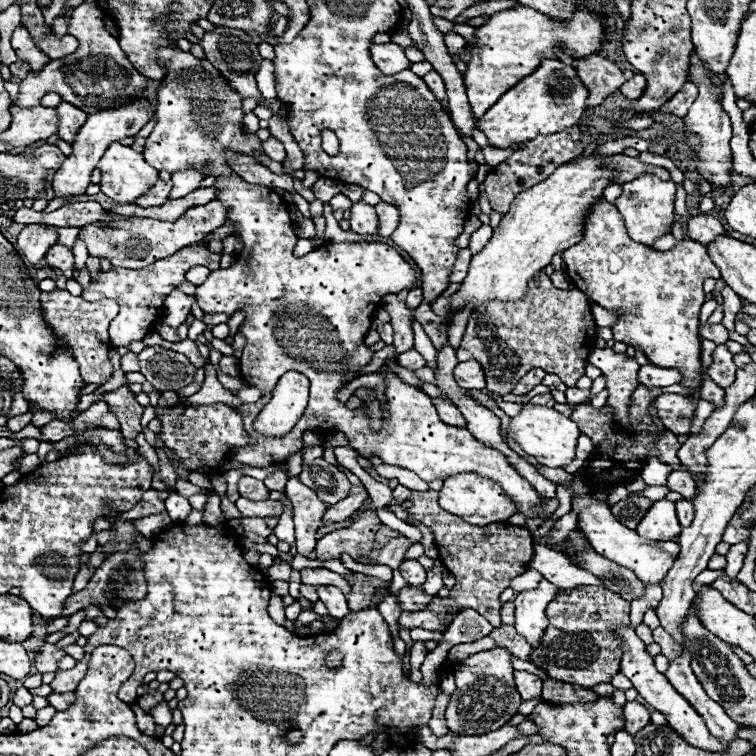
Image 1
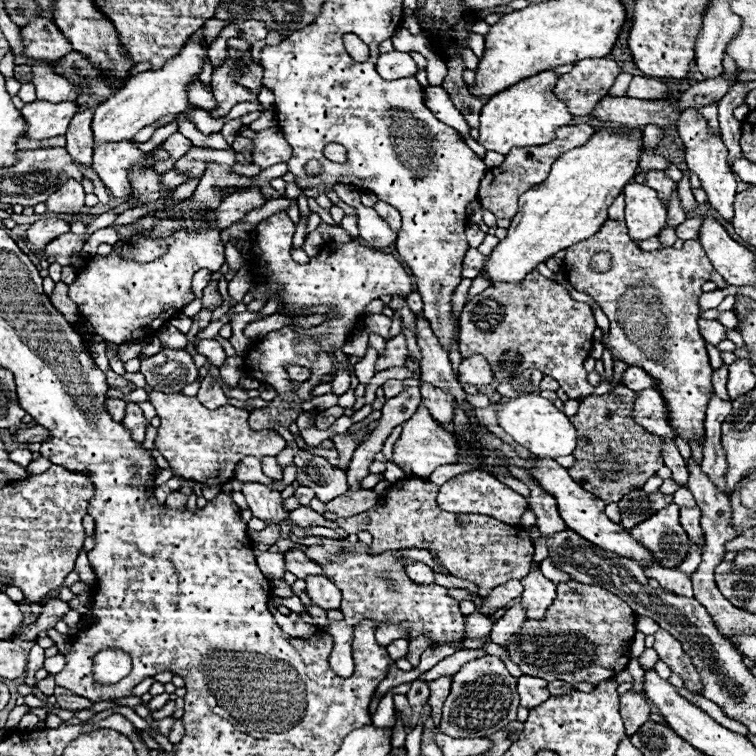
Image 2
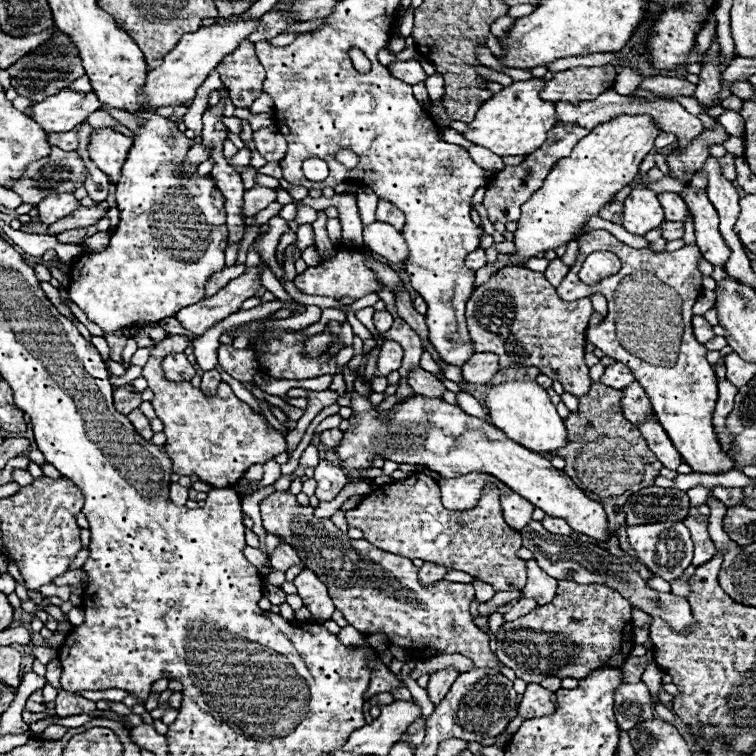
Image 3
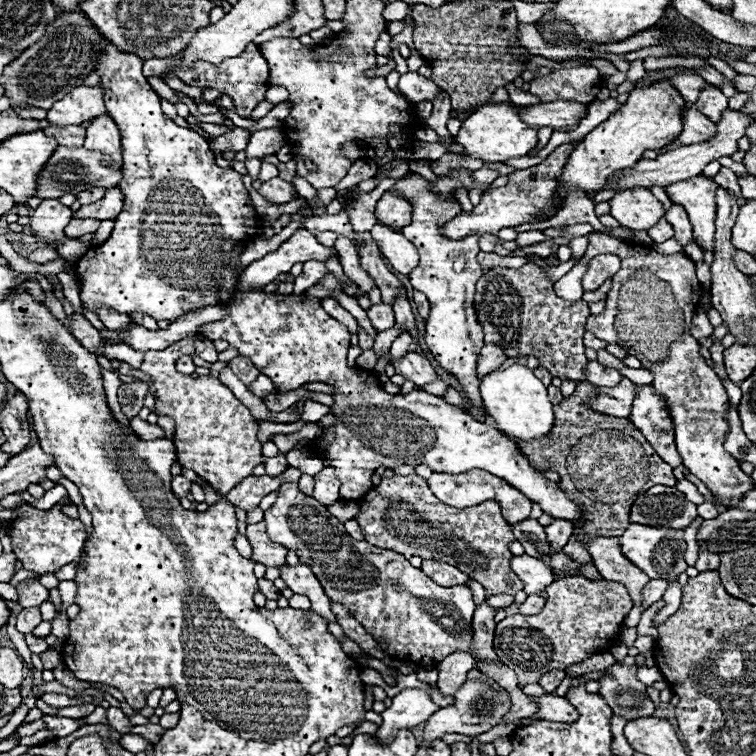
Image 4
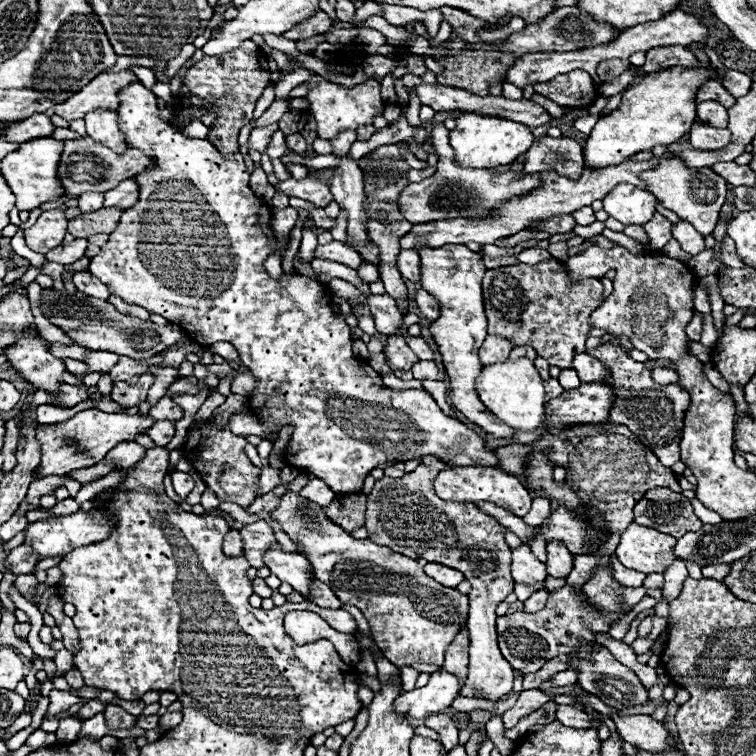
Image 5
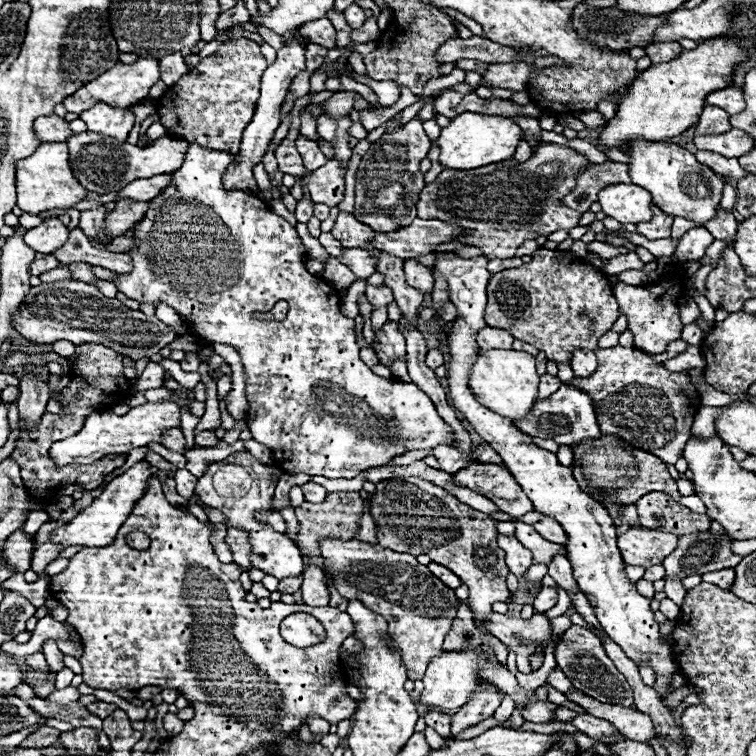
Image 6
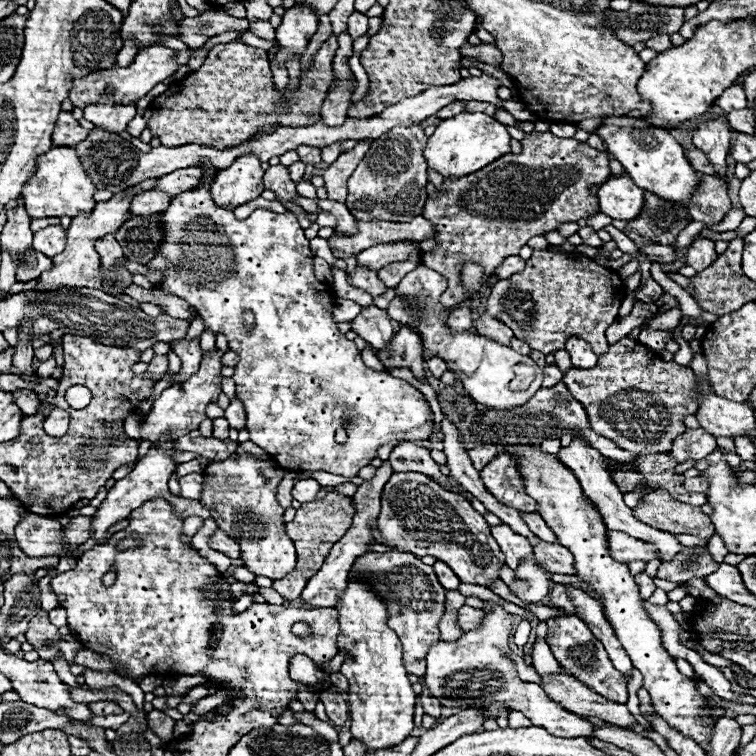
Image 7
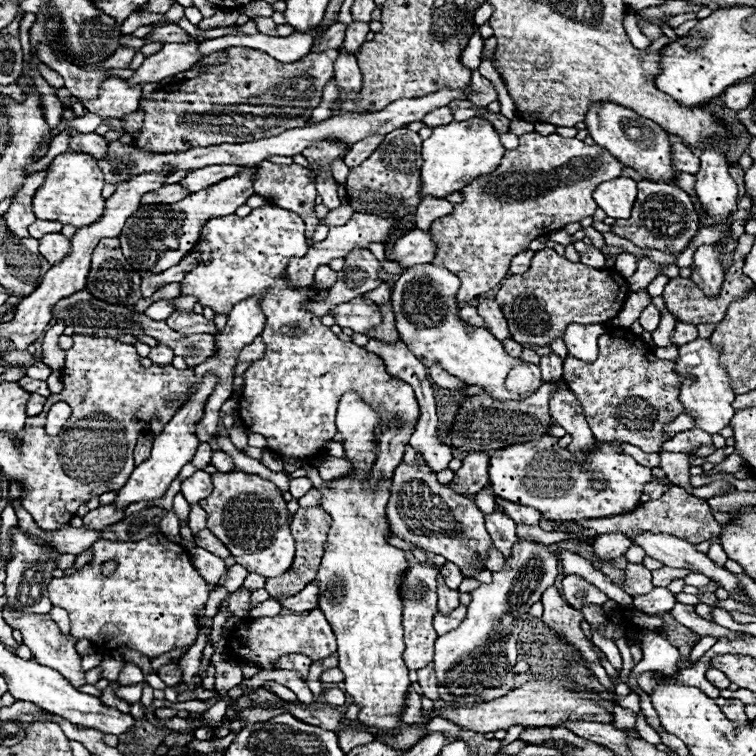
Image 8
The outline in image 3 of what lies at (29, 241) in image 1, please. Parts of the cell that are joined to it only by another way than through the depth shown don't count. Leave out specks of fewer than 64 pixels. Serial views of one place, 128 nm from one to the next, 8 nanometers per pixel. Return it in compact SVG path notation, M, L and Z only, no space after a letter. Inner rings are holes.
M100 204L94 206L94 208L82 206L82 208L78 208L78 212L66 216L66 218L60 218L60 220L56 220L54 224L50 224L50 226L48 226L48 234L56 236L56 234L60 234L60 232L64 232L64 230L74 230L74 228L92 226L92 224L96 224L106 212L108 212L108 208L104 208L104 206L100 206Z

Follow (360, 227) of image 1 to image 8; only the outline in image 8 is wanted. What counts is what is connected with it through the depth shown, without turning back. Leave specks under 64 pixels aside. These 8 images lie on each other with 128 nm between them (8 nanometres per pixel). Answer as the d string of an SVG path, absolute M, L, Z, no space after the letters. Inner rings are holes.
M416 264L412 268L406 268L398 276L390 300L392 312L396 314L396 328L400 338L406 340L406 344L412 348L418 360L422 360L422 364L442 364L442 368L446 368L446 372L450 372L458 380L472 386L482 386L484 394L490 398L504 402L529 397L542 384L539 366L522 363L520 358L508 356L502 342L498 342L486 328L462 324L458 316L460 306L454 300L458 284L458 276L434 264Z

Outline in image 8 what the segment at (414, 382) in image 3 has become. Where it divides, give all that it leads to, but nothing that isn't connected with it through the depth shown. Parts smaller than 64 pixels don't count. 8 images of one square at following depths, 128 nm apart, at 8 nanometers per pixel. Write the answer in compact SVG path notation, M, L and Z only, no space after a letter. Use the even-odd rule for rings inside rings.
M354 298L348 304L340 304L332 310L336 324L342 328L352 328L356 334L368 334L382 322L380 308L372 300Z

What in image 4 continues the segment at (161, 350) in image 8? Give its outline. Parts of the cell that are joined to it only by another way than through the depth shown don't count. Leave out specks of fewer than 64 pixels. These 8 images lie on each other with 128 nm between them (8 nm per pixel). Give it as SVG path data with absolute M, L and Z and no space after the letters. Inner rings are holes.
M134 382L134 384L122 384L118 388L118 402L122 406L122 412L130 418L136 416L142 408L144 396L146 396L148 386L144 382Z

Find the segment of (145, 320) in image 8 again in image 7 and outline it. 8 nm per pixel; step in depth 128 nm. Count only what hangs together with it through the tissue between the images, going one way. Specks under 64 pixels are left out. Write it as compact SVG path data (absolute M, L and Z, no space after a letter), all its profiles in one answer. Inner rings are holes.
M176 340L170 346L182 358L182 362L184 362L182 364L182 370L176 376L176 380L178 382L186 382L198 370L198 364L202 360L200 344L198 344L198 340Z

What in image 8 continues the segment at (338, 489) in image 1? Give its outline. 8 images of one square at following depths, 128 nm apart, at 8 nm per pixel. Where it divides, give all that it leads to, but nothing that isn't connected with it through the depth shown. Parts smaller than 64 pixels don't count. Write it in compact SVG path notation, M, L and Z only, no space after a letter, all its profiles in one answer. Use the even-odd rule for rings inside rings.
M306 476L294 478L294 480L290 482L290 494L292 494L294 498L302 498L310 488L312 488L312 482L310 482L310 478L306 478Z

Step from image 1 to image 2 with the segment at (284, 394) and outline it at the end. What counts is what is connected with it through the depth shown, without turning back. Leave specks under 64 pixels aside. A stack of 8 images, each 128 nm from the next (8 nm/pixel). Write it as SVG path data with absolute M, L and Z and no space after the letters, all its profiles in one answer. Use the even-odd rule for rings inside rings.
M290 364L290 366L286 366L286 372L290 374L292 384L302 384L302 382L306 382L310 378L310 370L308 368L302 368L302 366Z

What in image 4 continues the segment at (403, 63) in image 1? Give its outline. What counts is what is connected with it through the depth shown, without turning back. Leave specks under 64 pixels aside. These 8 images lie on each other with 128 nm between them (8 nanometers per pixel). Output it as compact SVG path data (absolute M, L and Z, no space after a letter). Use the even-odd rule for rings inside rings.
M406 72L406 74L402 74L400 82L398 82L398 88L402 92L406 92L406 96L410 96L410 100L414 104L422 102L422 100L430 100L432 102L434 100L434 92L440 90L432 80L420 76L418 72Z

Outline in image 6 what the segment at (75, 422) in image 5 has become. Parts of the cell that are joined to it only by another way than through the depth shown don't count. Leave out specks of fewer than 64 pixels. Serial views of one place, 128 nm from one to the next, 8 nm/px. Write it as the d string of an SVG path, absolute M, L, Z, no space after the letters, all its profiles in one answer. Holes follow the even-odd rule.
M170 400L146 402L142 406L130 408L130 412L124 416L118 416L112 410L92 412L84 420L82 430L78 430L74 436L58 440L50 446L50 458L56 466L94 464L96 460L102 460L102 456L108 456L108 454L126 454L132 448L148 446L150 442L162 442L160 434L168 428L180 428L180 406Z

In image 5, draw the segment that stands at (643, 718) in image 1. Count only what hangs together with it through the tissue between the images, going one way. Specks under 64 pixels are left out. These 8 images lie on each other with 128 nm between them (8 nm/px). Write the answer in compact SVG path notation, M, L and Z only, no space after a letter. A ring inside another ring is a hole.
M606 648L600 652L590 654L590 658L586 660L574 660L570 666L578 668L578 684L590 692L590 694L600 694L598 698L608 704L610 708L616 710L626 710L626 708L634 708L638 704L646 704L648 702L648 692L642 686L642 682L638 680L638 676L624 664L620 664Z

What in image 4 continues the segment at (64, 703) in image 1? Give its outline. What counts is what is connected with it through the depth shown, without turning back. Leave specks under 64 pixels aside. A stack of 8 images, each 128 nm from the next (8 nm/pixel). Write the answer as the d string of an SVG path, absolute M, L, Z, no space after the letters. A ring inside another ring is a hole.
M78 704L78 706L66 706L66 708L58 708L58 716L60 718L86 718L88 714L94 712L94 704Z

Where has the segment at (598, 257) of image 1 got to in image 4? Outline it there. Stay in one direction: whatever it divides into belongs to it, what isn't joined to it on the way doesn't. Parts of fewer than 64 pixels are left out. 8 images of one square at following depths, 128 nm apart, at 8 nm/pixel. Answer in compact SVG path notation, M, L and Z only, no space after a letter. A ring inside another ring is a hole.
M592 232L588 234L586 254L554 284L554 292L564 300L580 300L584 292L582 274L586 272L592 256L600 252L620 256L622 266L612 276L604 314L598 314L598 318L592 316L592 320L586 322L586 332L592 332L606 344L626 348L632 352L630 356L636 356L642 362L642 368L654 374L650 386L666 400L666 408L674 424L676 448L684 466L710 488L720 506L730 508L732 502L754 488L754 482L740 470L738 460L722 448L728 432L728 396L722 380L706 364L704 356L700 356L698 340L690 336L690 322L698 310L702 292L696 278L696 264L684 252L664 256L650 248L628 244L602 232Z

